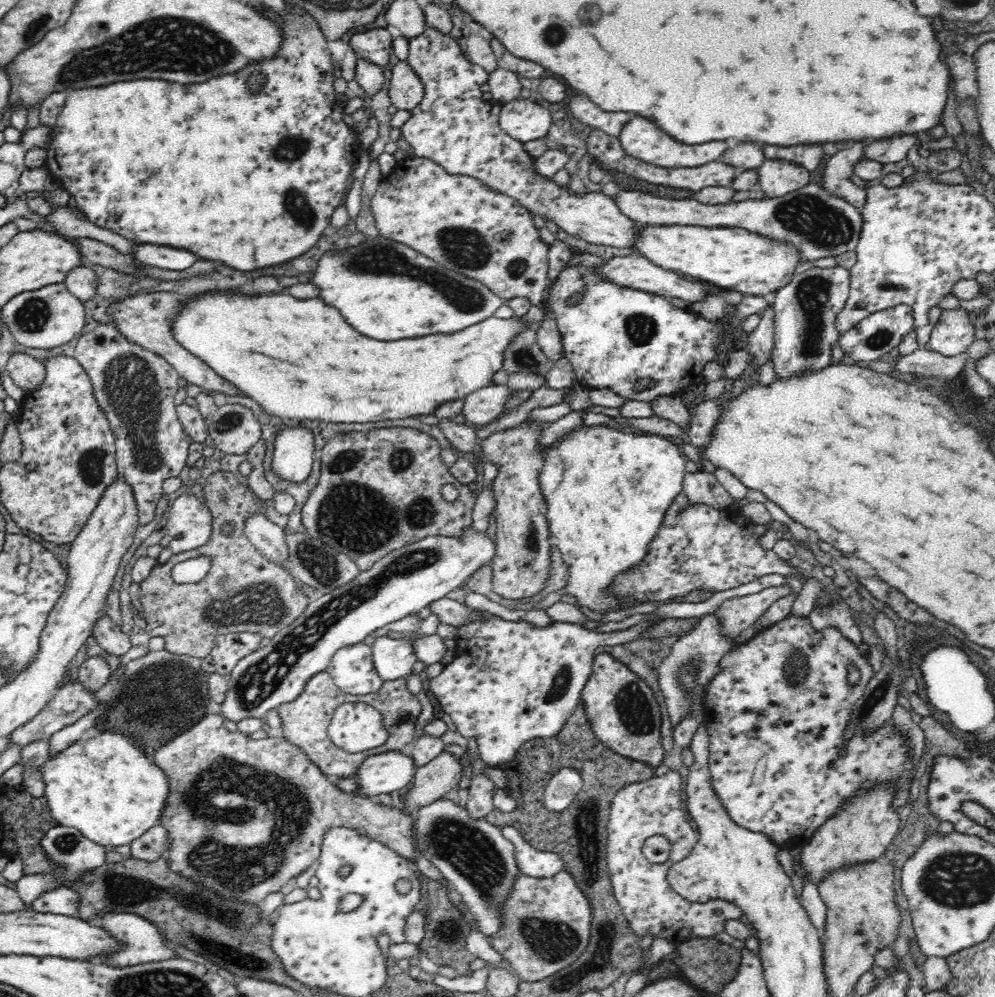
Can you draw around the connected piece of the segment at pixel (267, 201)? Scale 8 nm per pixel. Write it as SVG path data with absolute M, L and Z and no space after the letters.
M287 4L284 10L275 10L269 6L254 6L259 16L273 22L281 32L281 43L273 57L266 57L268 88L264 94L252 96L246 88L246 76L252 74L260 64L252 62L246 68L230 74L216 76L204 84L178 84L166 80L130 80L108 84L106 88L86 88L72 92L66 100L66 106L54 126L54 136L43 151L47 155L45 166L54 180L72 194L78 210L86 218L100 228L110 229L130 241L144 244L164 244L174 248L186 248L192 254L198 254L204 260L220 260L226 266L236 270L254 272L262 268L272 268L280 264L288 264L309 252L321 239L324 230L330 226L334 210L342 206L346 197L346 186L352 172L352 166L359 149L358 133L342 119L343 105L340 102L334 84L336 78L343 74L339 66L334 66L330 57L330 48L326 43L320 24L296 4Z

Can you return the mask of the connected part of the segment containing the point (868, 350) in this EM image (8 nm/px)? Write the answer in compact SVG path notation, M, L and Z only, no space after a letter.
M900 304L870 314L864 320L855 324L839 338L839 346L844 352L845 360L848 362L878 362L878 360L889 359L888 355L894 348L898 348L901 340L906 334L915 330L914 309L911 306Z

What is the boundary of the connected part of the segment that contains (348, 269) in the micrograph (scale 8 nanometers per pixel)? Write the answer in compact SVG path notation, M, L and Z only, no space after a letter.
M368 238L362 246L342 252L326 252L311 280L320 288L319 297L336 306L354 328L362 334L383 341L412 339L432 334L450 335L494 316L497 308L506 303L486 284L440 266L412 247L384 238Z

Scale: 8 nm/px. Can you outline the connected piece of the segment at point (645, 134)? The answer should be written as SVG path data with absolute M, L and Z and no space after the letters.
M640 116L630 118L630 122L622 128L620 142L622 142L622 148L626 150L626 154L640 158L646 164L660 166L660 168L696 168L706 162L718 160L718 156L722 156L722 152L726 150L724 142L708 142L708 144L698 144L698 146L678 144L678 142L670 140L670 136L666 136L666 132L662 132L652 122L648 122L646 118L640 118Z

